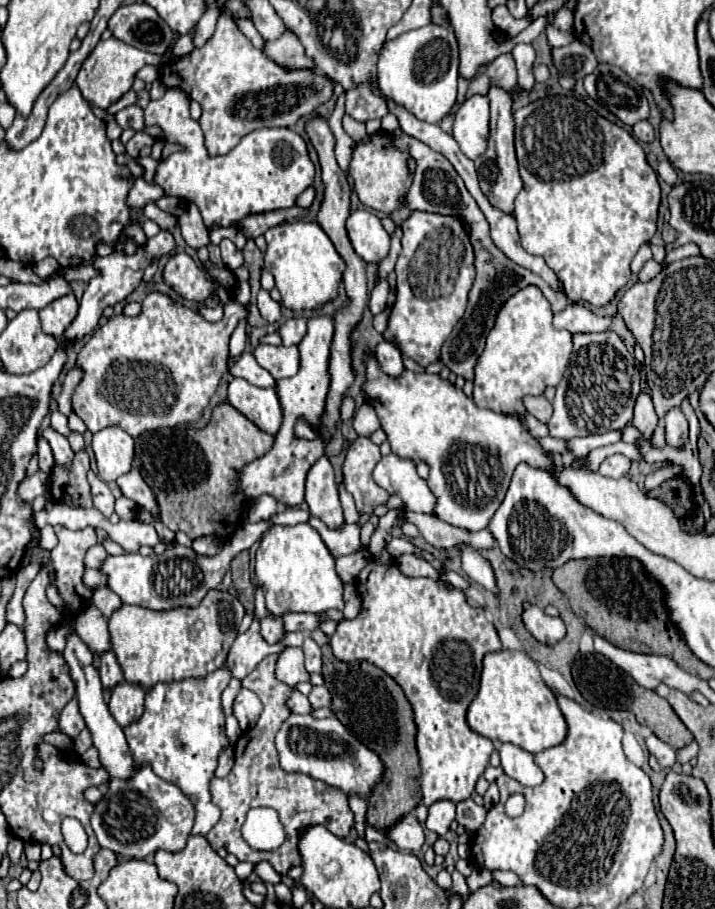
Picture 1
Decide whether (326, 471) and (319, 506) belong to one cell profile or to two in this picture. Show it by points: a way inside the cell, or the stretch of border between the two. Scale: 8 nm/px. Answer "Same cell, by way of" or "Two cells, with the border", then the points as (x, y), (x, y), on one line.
Same cell, by way of (318, 478), (316, 493)

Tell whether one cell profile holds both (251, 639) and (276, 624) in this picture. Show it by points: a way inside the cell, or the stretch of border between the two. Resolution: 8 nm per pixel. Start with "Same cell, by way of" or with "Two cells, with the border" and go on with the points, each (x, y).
Two cells, with the border (257, 619), (260, 623), (260, 633), (263, 636), (263, 639), (267, 641), (267, 643), (283, 643)

